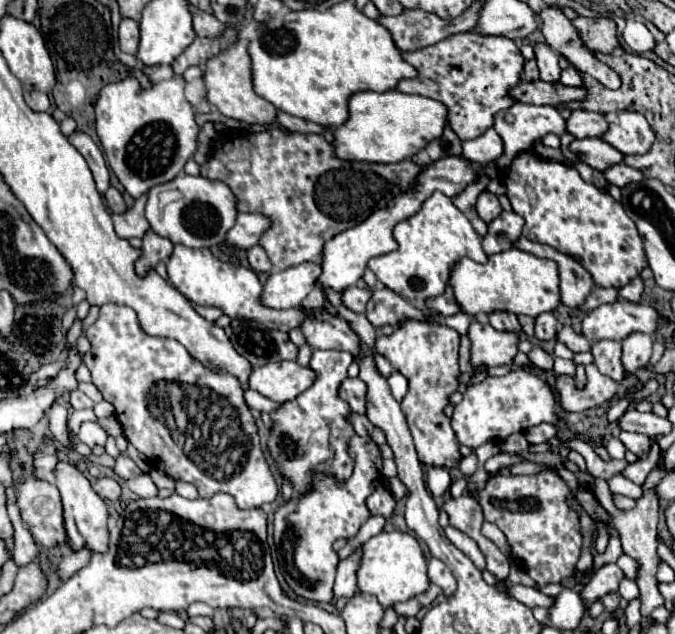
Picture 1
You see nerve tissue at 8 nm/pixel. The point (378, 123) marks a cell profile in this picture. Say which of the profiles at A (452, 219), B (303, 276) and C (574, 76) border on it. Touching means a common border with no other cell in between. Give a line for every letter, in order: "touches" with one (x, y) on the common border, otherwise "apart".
A: apart
B: apart
C: apart

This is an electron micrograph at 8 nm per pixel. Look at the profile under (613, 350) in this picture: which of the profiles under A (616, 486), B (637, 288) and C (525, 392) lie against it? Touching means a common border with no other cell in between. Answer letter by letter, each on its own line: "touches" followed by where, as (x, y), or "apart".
A: apart
B: apart
C: apart

